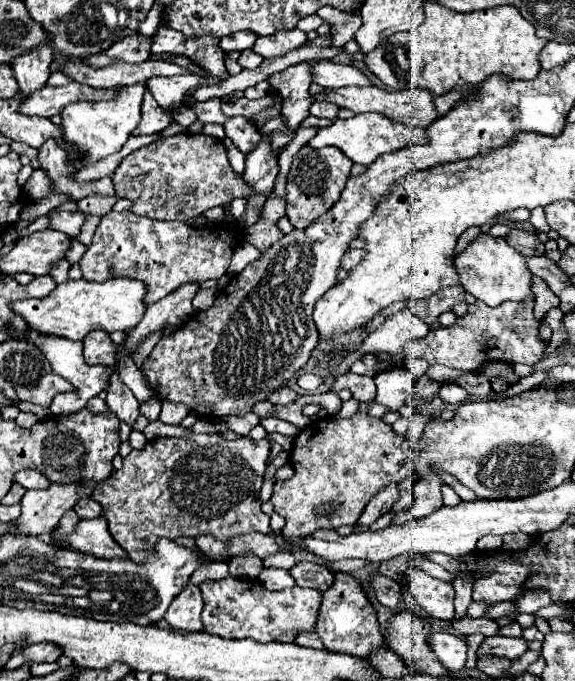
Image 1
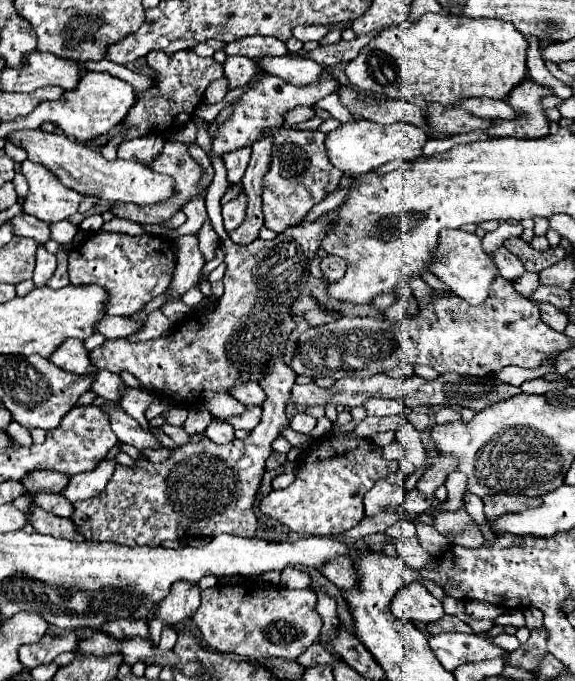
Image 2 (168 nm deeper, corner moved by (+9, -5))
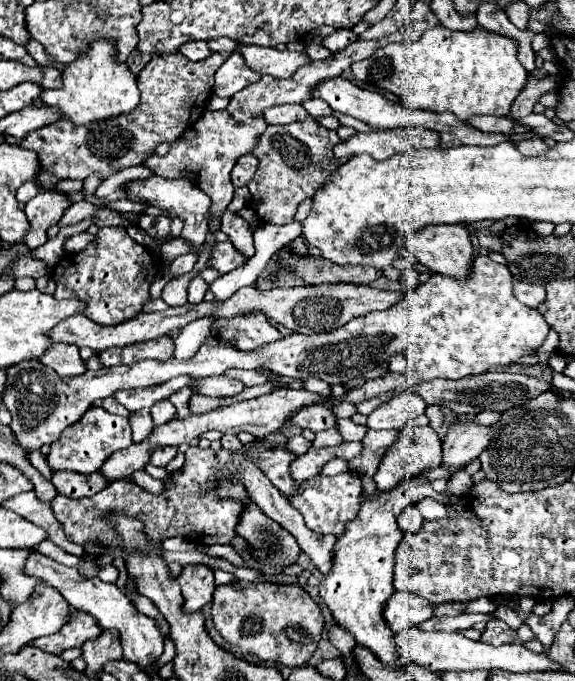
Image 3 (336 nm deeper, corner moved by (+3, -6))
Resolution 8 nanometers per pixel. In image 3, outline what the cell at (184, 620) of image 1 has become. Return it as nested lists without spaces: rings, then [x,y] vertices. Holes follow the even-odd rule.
[[[204,564],[184,566],[178,576],[178,584],[184,596],[184,612],[196,612],[212,600],[212,592],[216,588],[214,574]]]

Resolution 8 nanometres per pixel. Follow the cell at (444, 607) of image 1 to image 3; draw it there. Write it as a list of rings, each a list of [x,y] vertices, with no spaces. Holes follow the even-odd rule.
[[[394,592],[390,600],[386,600],[386,608],[382,612],[386,624],[394,628],[394,632],[404,632],[406,628],[418,626],[420,622],[434,616],[432,602],[412,594],[412,592]]]

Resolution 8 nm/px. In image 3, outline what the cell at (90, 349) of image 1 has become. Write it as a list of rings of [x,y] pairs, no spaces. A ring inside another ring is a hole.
[[[52,344],[40,358],[42,364],[52,368],[58,376],[80,376],[86,372],[84,360],[78,354],[78,348],[72,344]]]

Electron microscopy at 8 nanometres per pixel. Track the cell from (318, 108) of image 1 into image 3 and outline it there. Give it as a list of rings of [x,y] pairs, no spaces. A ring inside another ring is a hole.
[[[282,104],[282,106],[274,106],[274,108],[266,108],[266,112],[262,114],[266,124],[292,124],[292,122],[300,122],[308,116],[308,112],[300,106],[300,104]]]

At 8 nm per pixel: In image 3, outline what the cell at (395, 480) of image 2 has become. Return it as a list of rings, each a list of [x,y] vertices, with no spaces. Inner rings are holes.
[[[406,426],[400,430],[398,440],[386,450],[382,464],[378,466],[378,472],[374,474],[374,482],[376,482],[378,490],[390,490],[396,484],[400,484],[406,476],[422,474],[424,470],[432,470],[432,468],[440,466],[440,462],[442,462],[442,442],[440,442],[438,434],[430,426],[420,426],[420,428]]]

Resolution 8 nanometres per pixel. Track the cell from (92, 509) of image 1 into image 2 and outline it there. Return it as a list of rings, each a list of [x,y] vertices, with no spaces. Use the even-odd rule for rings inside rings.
[[[36,493],[34,503],[58,517],[72,517],[72,511],[74,511],[72,503],[60,493]]]

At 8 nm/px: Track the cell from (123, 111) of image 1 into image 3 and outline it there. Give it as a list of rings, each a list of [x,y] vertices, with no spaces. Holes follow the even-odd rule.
[[[96,40],[88,46],[78,60],[70,62],[62,70],[62,88],[44,90],[42,102],[56,106],[74,124],[88,124],[94,120],[112,118],[118,114],[128,114],[140,104],[140,92],[136,86],[136,76],[130,72],[126,62],[116,62],[116,40]]]

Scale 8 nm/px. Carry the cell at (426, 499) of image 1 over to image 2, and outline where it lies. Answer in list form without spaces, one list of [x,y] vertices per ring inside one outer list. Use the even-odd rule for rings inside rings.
[[[440,457],[438,463],[432,465],[432,467],[420,477],[420,481],[418,481],[418,485],[416,485],[418,493],[424,495],[424,497],[432,497],[434,491],[436,491],[440,485],[444,485],[446,475],[448,475],[450,471],[454,471],[454,467],[456,467],[456,459]]]

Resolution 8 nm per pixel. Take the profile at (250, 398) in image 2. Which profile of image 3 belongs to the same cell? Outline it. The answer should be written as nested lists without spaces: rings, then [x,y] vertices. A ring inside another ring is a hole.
[[[210,376],[210,378],[192,378],[190,388],[202,396],[236,396],[244,390],[244,384],[228,376]]]

